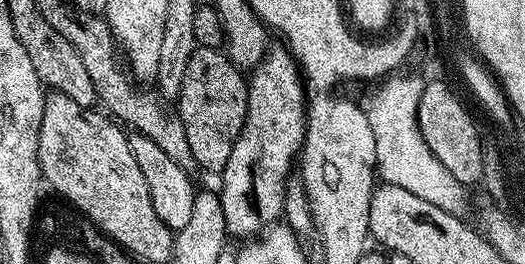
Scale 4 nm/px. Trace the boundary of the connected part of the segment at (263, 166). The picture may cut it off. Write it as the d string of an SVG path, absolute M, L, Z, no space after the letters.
M283 45L269 46L263 61L251 72L244 128L238 141L234 141L234 149L230 152L230 161L226 161L224 170L218 175L218 179L220 179L218 194L222 213L226 217L229 236L236 238L237 235L238 238L244 239L240 241L251 240L253 237L259 236L265 229L273 226L283 216L284 197L290 182L288 173L291 169L293 172L294 160L303 148L304 130L307 128L306 88L300 74L300 66L297 65L296 59L287 47Z

